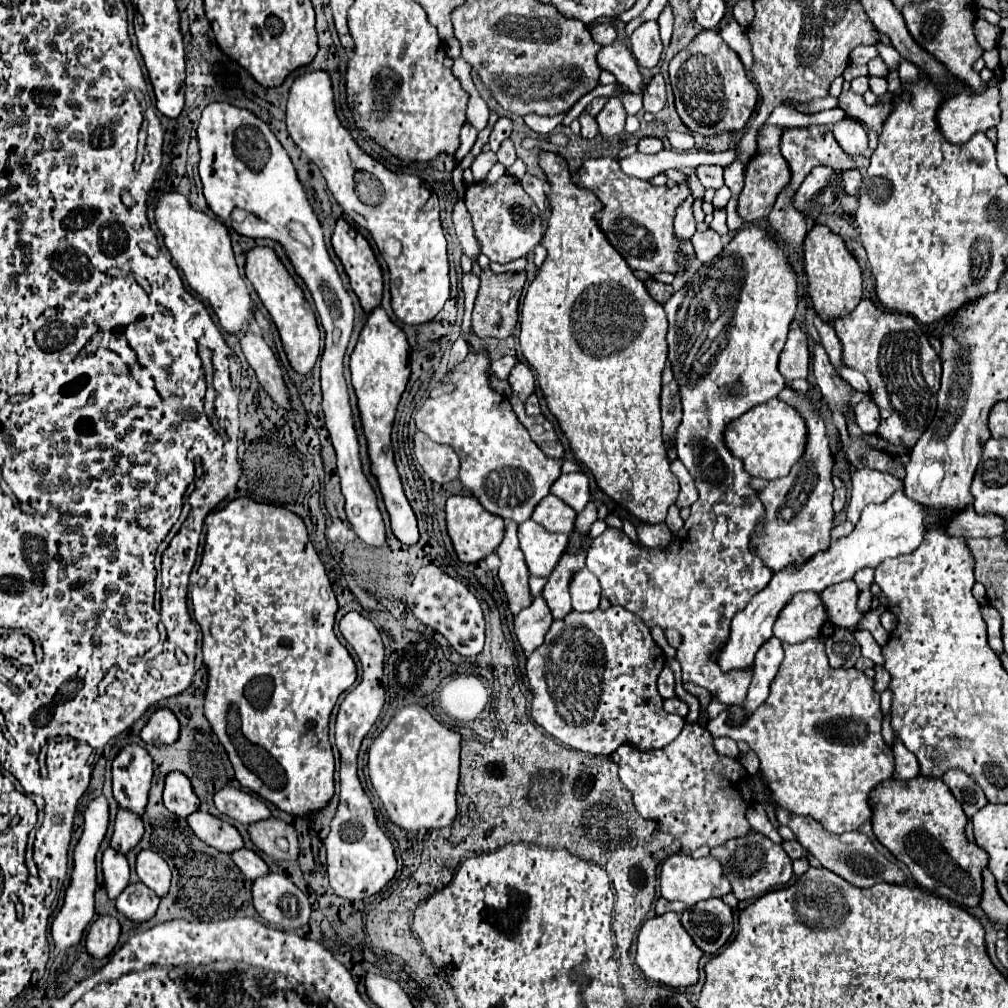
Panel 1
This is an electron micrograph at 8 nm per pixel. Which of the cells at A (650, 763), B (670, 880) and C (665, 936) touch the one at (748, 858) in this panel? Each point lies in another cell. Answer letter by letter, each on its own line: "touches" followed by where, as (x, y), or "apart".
A: touches (731, 838)
B: touches (722, 870)
C: apart

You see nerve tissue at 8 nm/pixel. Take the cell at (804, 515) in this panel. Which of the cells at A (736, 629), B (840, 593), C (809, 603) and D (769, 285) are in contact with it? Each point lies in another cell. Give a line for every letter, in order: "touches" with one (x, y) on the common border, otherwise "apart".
A: touches (806, 561)
B: apart
C: apart
D: touches (753, 532)

